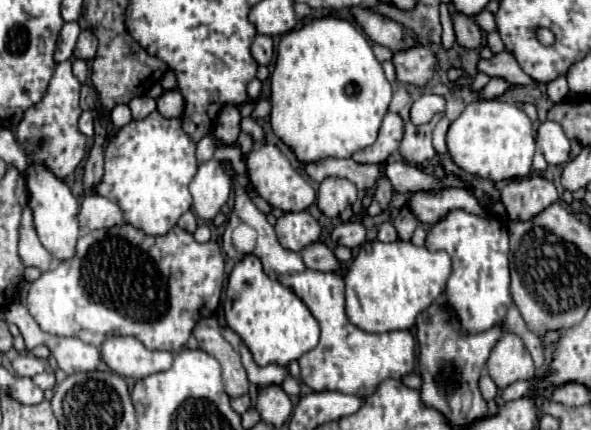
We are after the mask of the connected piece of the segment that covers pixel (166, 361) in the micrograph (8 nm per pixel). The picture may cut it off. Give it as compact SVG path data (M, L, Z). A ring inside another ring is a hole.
M112 337L102 343L102 361L120 377L142 379L172 367L172 353L150 351L134 337Z

